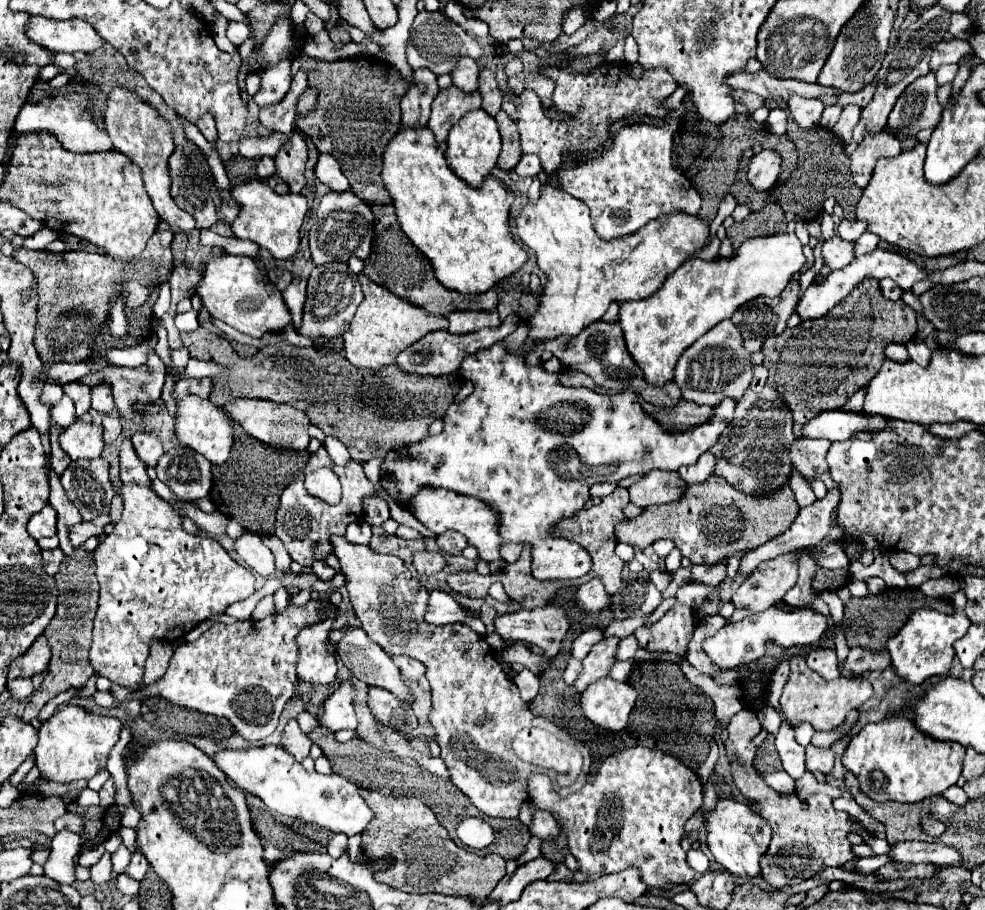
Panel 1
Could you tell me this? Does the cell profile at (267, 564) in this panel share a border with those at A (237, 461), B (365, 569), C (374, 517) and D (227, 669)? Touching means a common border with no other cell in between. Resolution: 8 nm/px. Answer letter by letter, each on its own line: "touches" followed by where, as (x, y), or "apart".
A: touches (253, 533)
B: apart
C: apart
D: apart

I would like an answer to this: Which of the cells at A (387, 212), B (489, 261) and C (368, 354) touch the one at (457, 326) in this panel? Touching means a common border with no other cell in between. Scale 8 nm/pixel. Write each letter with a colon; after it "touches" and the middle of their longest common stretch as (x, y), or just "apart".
A: touches (470, 310)
B: apart
C: touches (447, 322)

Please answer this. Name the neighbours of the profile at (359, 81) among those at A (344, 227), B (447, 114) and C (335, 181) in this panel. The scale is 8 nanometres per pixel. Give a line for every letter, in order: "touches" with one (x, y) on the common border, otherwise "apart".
A: touches (359, 197)
B: apart
C: touches (339, 167)

